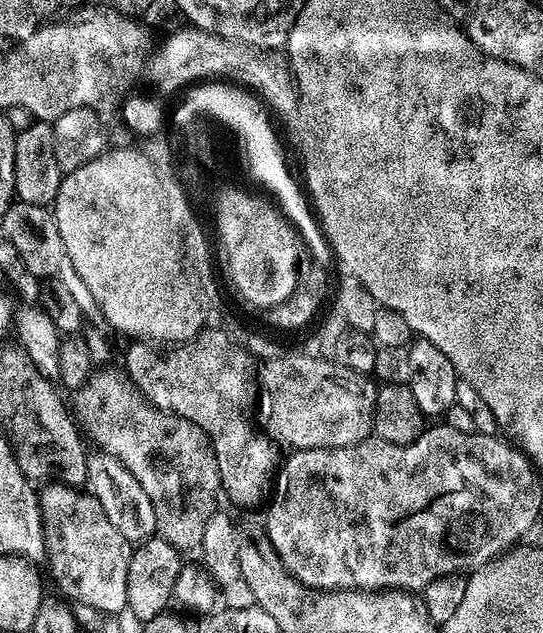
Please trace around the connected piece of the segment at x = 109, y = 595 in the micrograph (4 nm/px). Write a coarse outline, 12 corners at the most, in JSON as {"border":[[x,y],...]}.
{"border":[[39,489],[46,565],[118,616],[133,545],[87,491]]}

